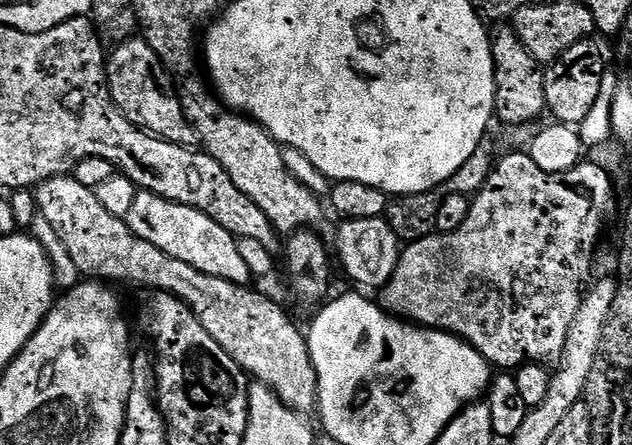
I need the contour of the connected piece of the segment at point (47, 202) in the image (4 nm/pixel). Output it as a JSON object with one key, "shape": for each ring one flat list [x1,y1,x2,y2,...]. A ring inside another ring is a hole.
{"shape":[[59,175,50,181,41,183,35,188,36,200,40,206,40,214,50,223,54,232,57,233,70,258,77,266,79,274,92,281,113,281,117,279,120,283,133,283,136,287,152,287,153,292,164,291,167,295,173,295,183,301,198,317,198,321,234,357,234,361,249,376,257,382,264,384,277,395,280,400,291,409,301,413,315,412,318,404,316,394,318,383,314,373,314,365,310,361,308,352,308,341,303,330,292,324,292,319,271,299,260,291,251,291,248,285,231,283,222,277,210,277,194,265,186,265,186,261,178,261,178,257,170,257,170,253,162,253,150,241,142,241,130,228,127,222,114,213,110,213,98,202,95,190,86,185,78,185,74,177]]}

